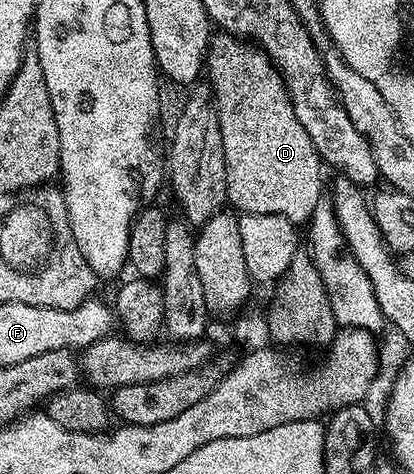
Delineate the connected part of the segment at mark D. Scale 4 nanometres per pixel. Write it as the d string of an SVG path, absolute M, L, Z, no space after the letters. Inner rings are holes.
M234 35L212 37L207 53L207 77L217 106L219 134L223 134L223 158L227 166L227 200L238 213L279 215L296 226L308 225L315 208L323 202L321 168L323 161L306 130L295 116L284 78L264 49Z

